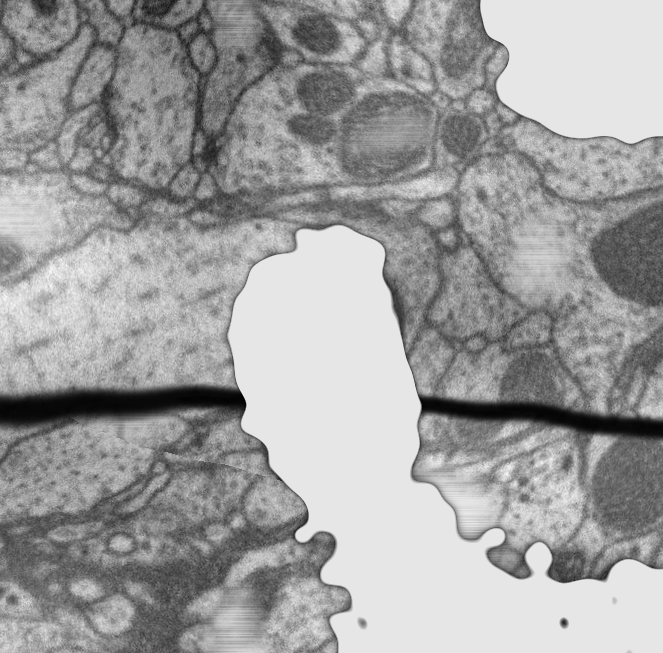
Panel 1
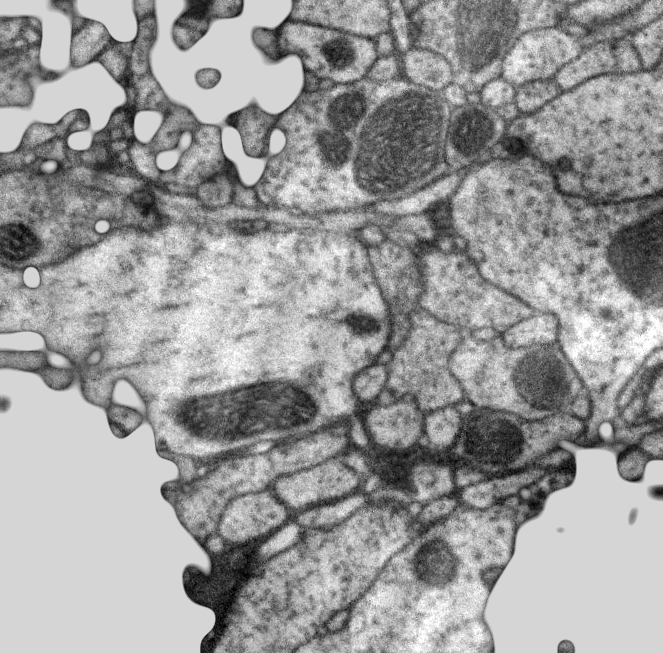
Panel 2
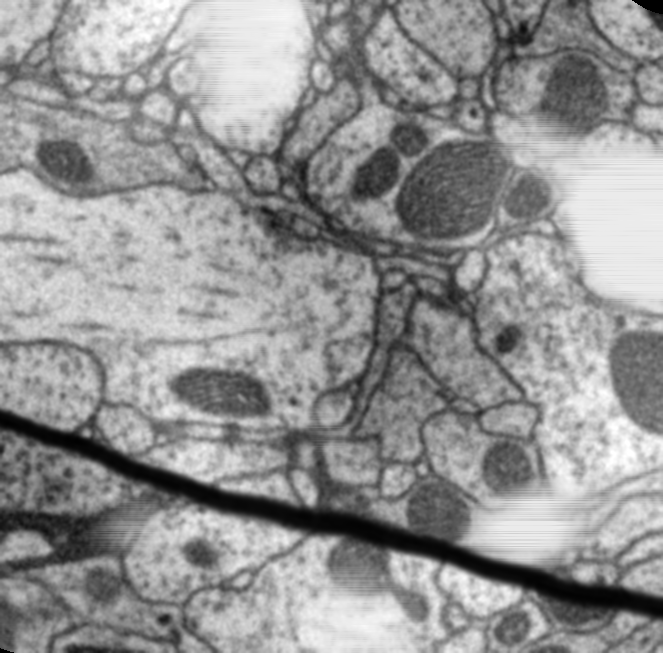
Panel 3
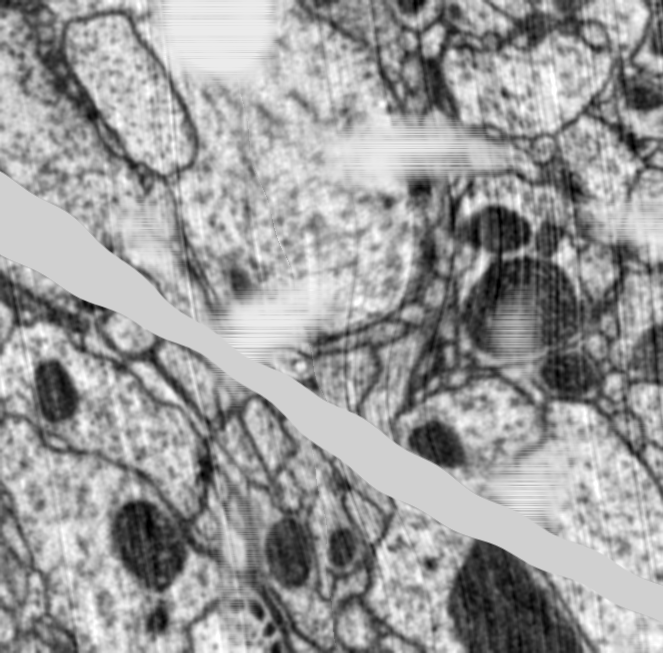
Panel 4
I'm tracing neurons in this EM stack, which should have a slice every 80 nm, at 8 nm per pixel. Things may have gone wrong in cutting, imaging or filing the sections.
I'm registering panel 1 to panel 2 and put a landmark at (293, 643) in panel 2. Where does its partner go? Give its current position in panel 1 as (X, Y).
(320, 637)

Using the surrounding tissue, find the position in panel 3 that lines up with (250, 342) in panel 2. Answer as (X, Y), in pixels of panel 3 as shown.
(245, 329)

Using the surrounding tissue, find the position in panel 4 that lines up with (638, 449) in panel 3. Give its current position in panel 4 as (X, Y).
(430, 621)

